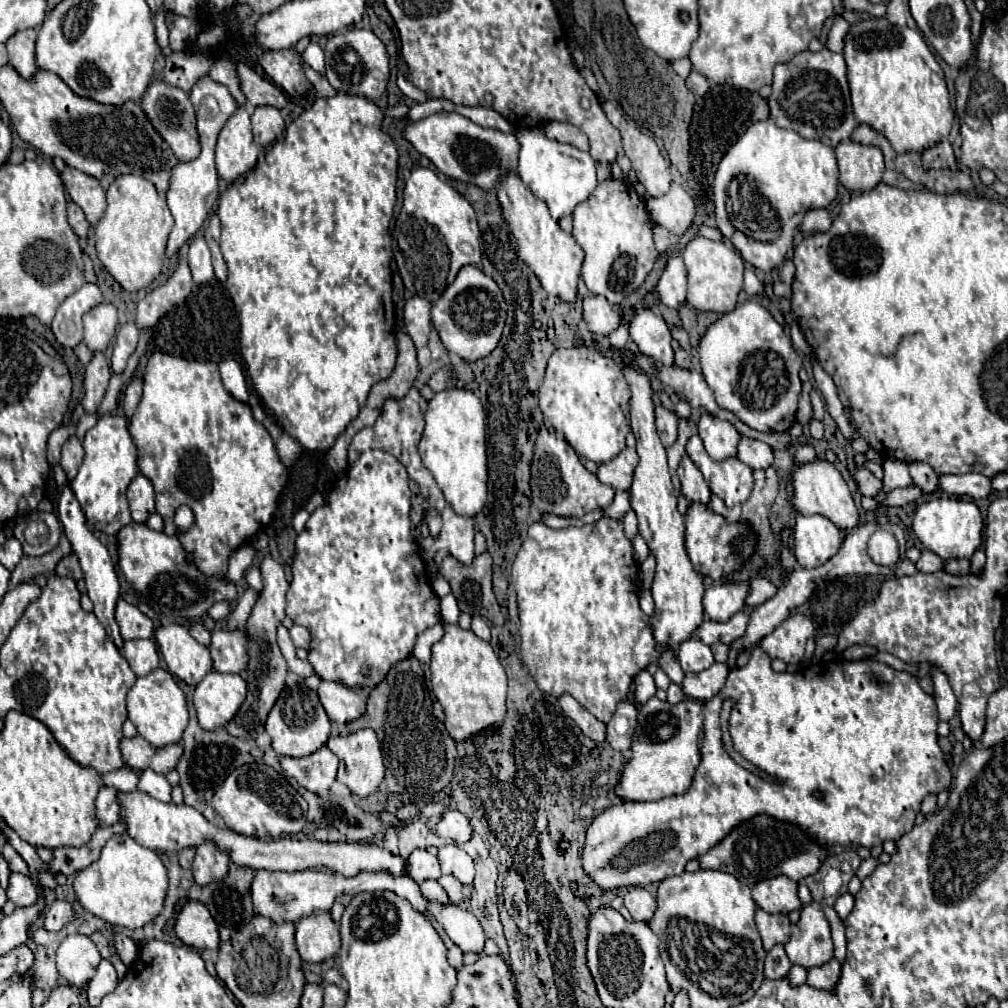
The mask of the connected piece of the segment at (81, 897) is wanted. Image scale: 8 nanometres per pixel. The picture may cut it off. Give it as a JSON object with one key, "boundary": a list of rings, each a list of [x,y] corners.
{"boundary":[[[124,833],[112,835],[100,853],[100,859],[88,869],[82,869],[74,879],[76,901],[88,913],[104,919],[110,925],[126,929],[142,927],[162,911],[166,887],[168,877],[160,857]]]}

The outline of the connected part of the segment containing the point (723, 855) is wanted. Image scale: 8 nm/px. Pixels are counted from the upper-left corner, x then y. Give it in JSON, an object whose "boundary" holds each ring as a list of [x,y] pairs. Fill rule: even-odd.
{"boundary":[[[756,815],[734,827],[718,845],[714,845],[698,859],[702,869],[720,869],[732,873],[740,883],[754,887],[758,881],[778,875],[786,875],[794,881],[806,879],[822,867],[828,855],[830,849],[826,845],[820,845],[810,833],[806,833],[798,825],[778,821],[770,815]]]}

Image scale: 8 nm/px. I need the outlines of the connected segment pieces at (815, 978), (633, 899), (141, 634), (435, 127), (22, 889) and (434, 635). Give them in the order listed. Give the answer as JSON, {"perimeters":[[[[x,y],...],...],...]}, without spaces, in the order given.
{"perimeters":[[[[832,959],[832,961],[828,961],[822,967],[810,969],[806,983],[814,985],[814,989],[826,989],[826,991],[830,991],[838,983],[840,975],[842,975],[842,965],[836,959]]],[[[630,887],[630,891],[622,899],[634,921],[646,923],[656,911],[656,901],[644,887]]],[[[118,599],[116,603],[116,621],[120,627],[120,637],[124,641],[130,639],[150,639],[154,635],[152,621],[134,605]]],[[[440,111],[420,121],[408,121],[406,127],[402,127],[402,137],[412,143],[420,155],[426,155],[446,177],[460,179],[482,189],[492,189],[502,171],[516,169],[518,165],[518,141],[514,133],[506,135],[496,129],[484,129],[454,111]]],[[[12,873],[8,879],[8,889],[6,889],[8,899],[16,905],[16,907],[26,907],[32,905],[38,899],[38,891],[32,885],[28,875],[20,875],[20,873]]],[[[438,623],[438,625],[426,629],[424,633],[420,633],[418,639],[416,639],[416,645],[414,645],[414,653],[412,655],[420,663],[426,663],[428,665],[430,663],[430,649],[432,649],[434,643],[438,643],[444,637],[444,633],[446,633],[446,627],[442,623]]]]}

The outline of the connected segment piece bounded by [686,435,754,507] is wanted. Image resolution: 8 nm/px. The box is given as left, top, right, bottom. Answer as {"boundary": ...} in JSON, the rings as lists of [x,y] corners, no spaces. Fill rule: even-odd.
{"boundary":[[[692,435],[688,439],[686,453],[694,461],[694,465],[702,471],[712,493],[716,493],[726,503],[726,507],[744,503],[750,497],[754,485],[752,469],[738,457],[728,457],[724,461],[710,459],[698,435]]]}

